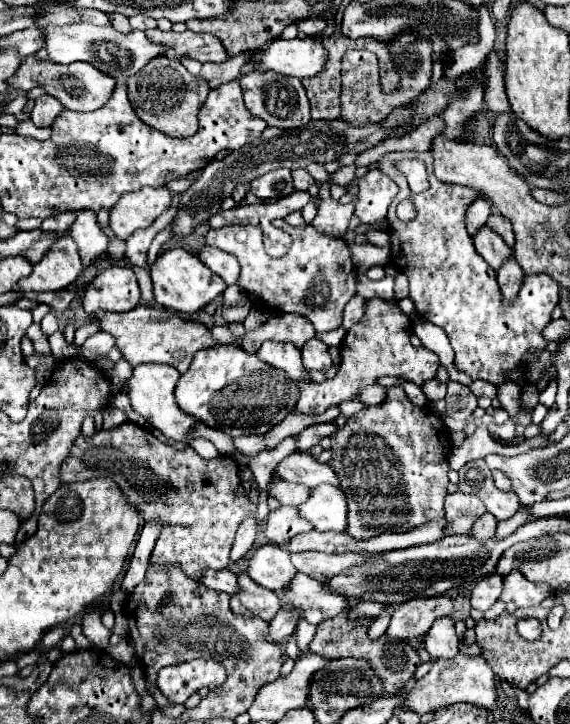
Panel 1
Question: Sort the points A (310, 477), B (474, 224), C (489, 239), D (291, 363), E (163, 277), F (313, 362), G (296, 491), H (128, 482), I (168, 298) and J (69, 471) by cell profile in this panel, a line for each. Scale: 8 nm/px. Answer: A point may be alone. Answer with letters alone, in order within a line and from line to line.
A
B
C
D
E I
F
G
H J

